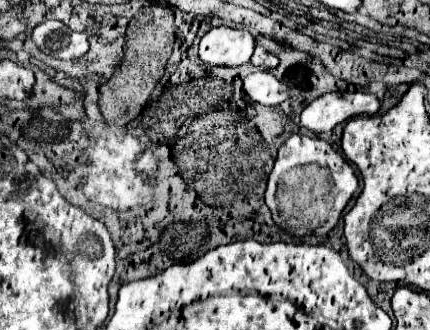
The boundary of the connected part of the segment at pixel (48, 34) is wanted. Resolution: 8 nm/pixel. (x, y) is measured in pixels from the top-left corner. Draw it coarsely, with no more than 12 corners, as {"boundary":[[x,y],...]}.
{"boundary":[[58,20],[32,32],[44,54],[78,60],[90,48],[84,32]]}

